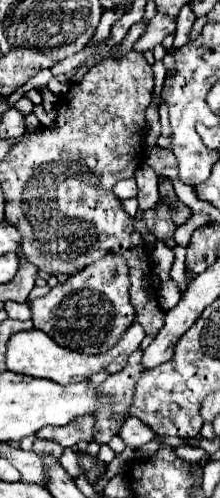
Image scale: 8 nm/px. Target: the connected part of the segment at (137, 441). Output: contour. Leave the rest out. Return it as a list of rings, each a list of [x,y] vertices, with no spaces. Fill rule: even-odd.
[[[127,417],[127,421],[123,423],[121,431],[119,431],[119,437],[125,441],[126,446],[132,449],[139,449],[147,441],[155,439],[155,431],[151,427],[147,427],[147,423],[139,421],[137,417]]]

